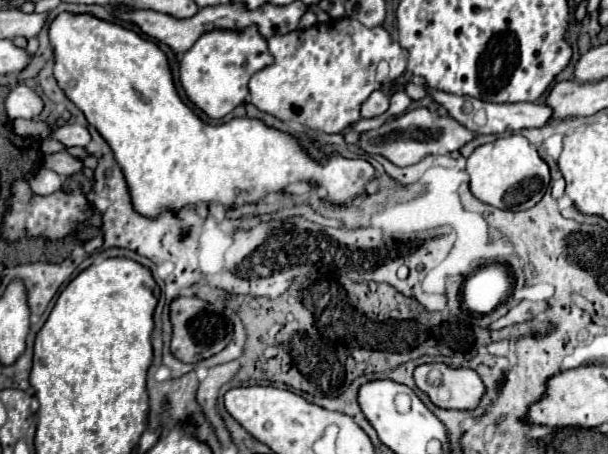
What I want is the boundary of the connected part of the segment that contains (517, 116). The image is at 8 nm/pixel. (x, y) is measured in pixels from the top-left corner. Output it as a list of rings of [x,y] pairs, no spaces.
[[[445,93],[445,101],[439,101],[439,103],[445,105],[451,117],[455,117],[459,123],[463,123],[465,127],[469,127],[479,135],[503,133],[507,129],[519,131],[529,127],[543,127],[551,117],[551,111],[549,107],[545,107],[545,103],[489,103],[475,97],[459,97],[449,93]]]

